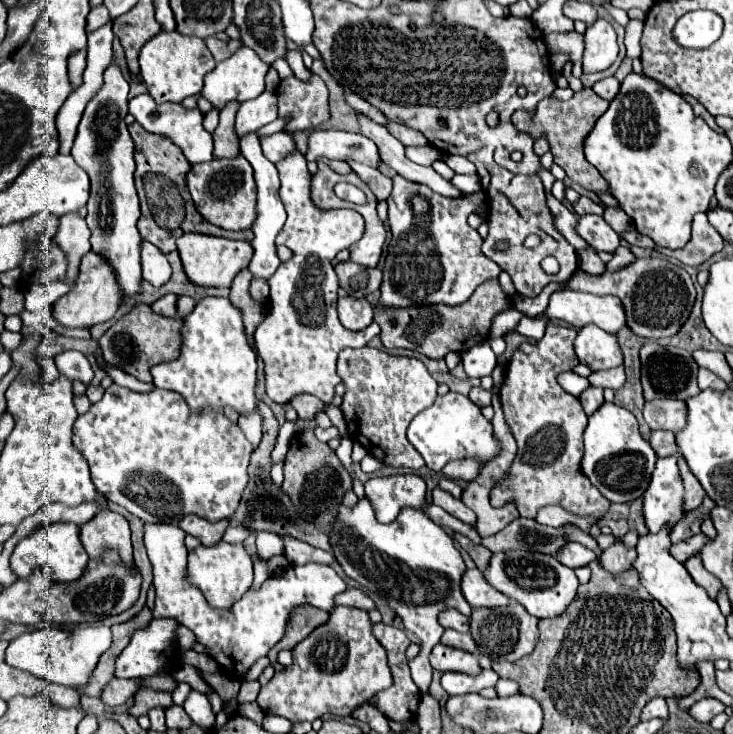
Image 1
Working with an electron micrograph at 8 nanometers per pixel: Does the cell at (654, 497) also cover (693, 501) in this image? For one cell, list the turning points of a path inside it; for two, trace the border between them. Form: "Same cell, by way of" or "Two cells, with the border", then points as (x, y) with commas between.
Two cells, with the border (677, 456), (677, 464), (684, 486), (683, 512), (685, 514)

